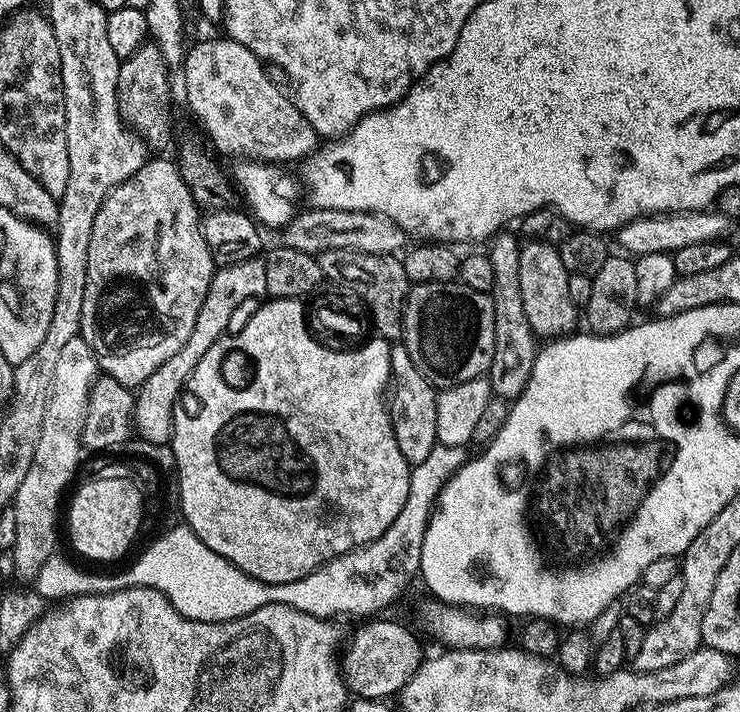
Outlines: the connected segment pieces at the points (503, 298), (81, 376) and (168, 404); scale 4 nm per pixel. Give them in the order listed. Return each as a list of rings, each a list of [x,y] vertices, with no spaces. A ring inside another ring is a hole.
[[[508,230],[492,237],[486,254],[494,266],[494,288],[490,295],[494,302],[494,358],[490,369],[492,390],[500,398],[517,398],[532,377],[532,364],[538,351],[537,337],[532,335],[530,322],[526,322],[526,310],[522,307],[522,290],[518,278],[518,262],[522,244]]]
[[[78,335],[66,342],[62,354],[58,354],[58,366],[54,366],[52,386],[48,390],[46,414],[42,418],[42,434],[34,450],[34,462],[18,486],[18,494],[12,500],[11,511],[18,526],[18,538],[10,549],[12,572],[21,580],[21,585],[28,586],[39,578],[39,571],[46,566],[52,556],[57,555],[56,534],[52,530],[28,530],[28,520],[50,522],[56,528],[62,524],[62,504],[60,499],[69,491],[68,483],[76,476],[76,467],[80,464],[80,430],[84,425],[84,407],[88,401],[88,391],[97,375],[98,365],[94,350],[90,350],[87,340]]]
[[[263,259],[247,260],[225,268],[217,267],[213,271],[210,290],[202,302],[202,310],[198,312],[198,318],[192,321],[183,344],[173,351],[169,360],[162,362],[162,366],[158,366],[158,370],[154,370],[154,374],[150,374],[150,378],[146,378],[146,382],[141,384],[135,393],[131,416],[135,435],[137,432],[148,444],[167,445],[171,441],[178,401],[190,374],[194,374],[198,362],[202,362],[202,358],[205,357],[206,350],[210,350],[210,346],[214,346],[214,342],[233,327],[231,324],[236,311],[247,300],[252,300],[255,296],[263,297],[265,293],[266,266]]]

